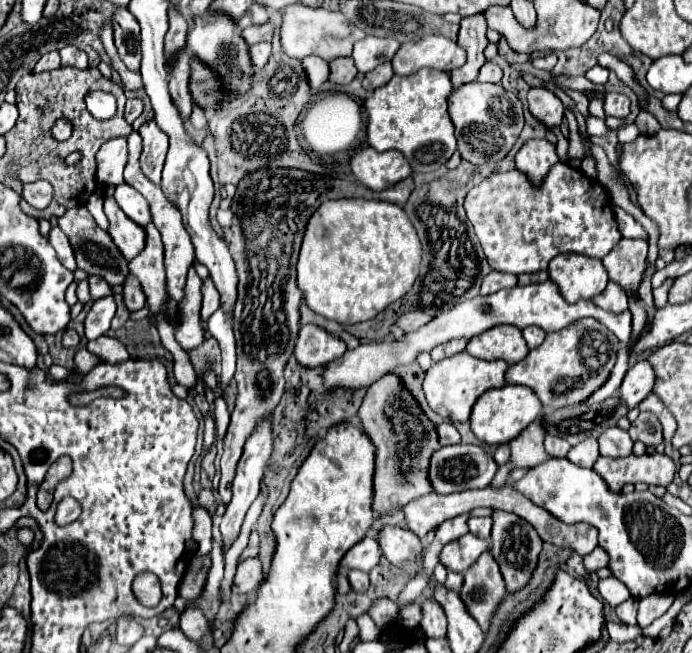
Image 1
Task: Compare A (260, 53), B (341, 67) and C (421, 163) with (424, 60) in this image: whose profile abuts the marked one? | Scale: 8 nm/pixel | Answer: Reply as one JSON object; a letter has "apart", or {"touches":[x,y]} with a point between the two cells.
{"A":"apart","B":"apart","C":{"touches":[421,68]}}

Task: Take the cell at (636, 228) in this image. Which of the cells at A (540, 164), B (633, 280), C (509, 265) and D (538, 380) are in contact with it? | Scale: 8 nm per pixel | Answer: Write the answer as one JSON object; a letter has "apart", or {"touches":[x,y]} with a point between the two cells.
{"A":"apart","B":{"touches":[634,238]},"C":{"touches":[616,221]},"D":"apart"}

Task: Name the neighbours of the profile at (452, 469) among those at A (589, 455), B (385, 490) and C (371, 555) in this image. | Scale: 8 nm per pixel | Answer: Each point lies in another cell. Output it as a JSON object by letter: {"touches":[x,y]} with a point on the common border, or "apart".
{"A":"apart","B":{"touches":[427,470]},"C":"apart"}

